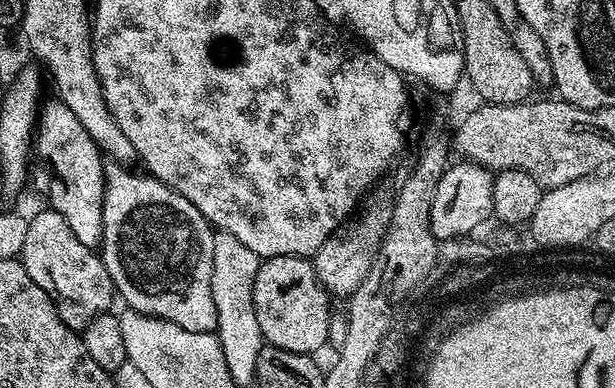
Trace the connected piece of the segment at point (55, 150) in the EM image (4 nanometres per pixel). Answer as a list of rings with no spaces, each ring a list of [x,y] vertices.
[[[58,100],[42,103],[37,129],[33,134],[33,150],[43,162],[51,165],[56,174],[56,186],[51,190],[50,205],[61,216],[65,216],[65,224],[73,228],[73,236],[81,240],[81,244],[92,248],[98,247],[103,241],[103,168],[99,145],[85,132],[81,120],[65,108]]]

